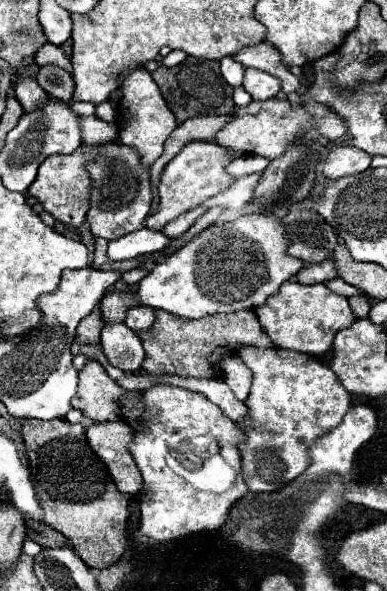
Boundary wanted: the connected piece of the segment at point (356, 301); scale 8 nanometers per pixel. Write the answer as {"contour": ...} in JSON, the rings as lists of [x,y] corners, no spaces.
{"contour":[[[363,294],[351,296],[351,298],[349,298],[349,304],[351,304],[351,310],[353,310],[353,314],[355,314],[357,318],[367,318],[367,314],[369,314],[369,310],[371,310],[371,302],[369,302],[367,296],[363,296]]]}

